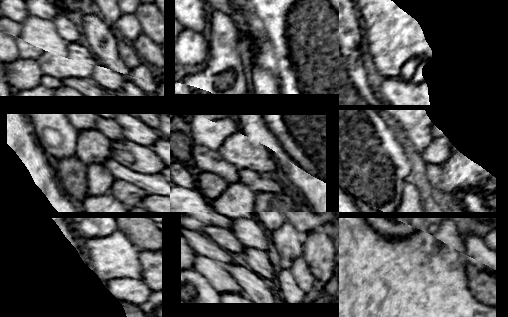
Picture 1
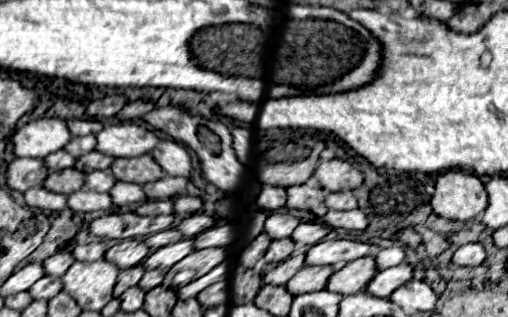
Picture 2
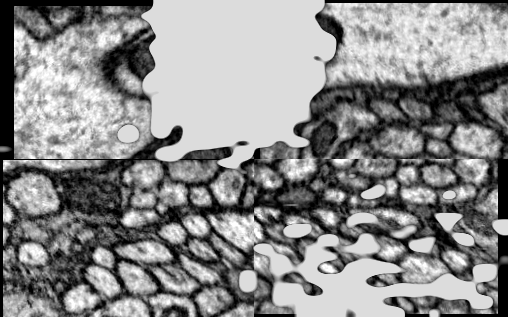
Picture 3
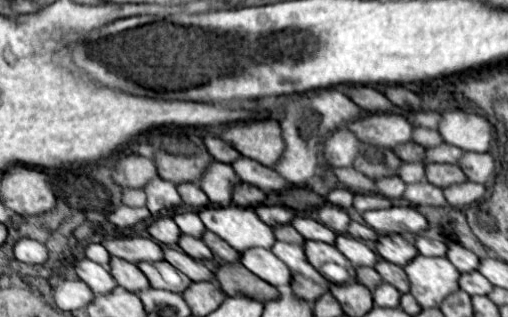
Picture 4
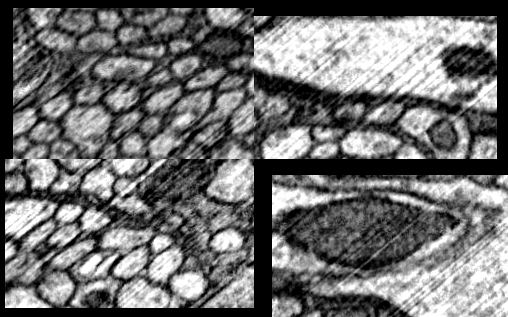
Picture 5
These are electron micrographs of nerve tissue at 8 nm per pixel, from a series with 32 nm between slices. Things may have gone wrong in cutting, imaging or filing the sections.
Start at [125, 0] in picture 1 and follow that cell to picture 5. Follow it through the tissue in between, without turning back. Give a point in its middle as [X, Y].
[110, 20]

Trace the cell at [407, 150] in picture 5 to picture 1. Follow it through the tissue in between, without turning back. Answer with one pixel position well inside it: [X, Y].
[191, 49]

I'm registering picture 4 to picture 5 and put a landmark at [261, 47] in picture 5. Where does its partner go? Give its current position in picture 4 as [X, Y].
[488, 31]

